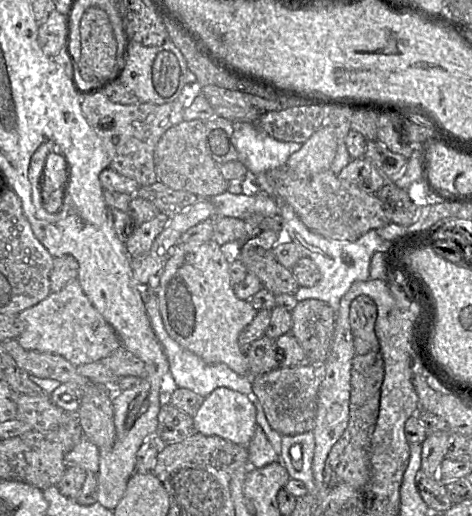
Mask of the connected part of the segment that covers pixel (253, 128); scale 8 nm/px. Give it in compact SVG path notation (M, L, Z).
M255 123L233 125L232 144L238 153L238 161L245 165L252 177L286 166L290 155L302 147L299 143L272 138Z

